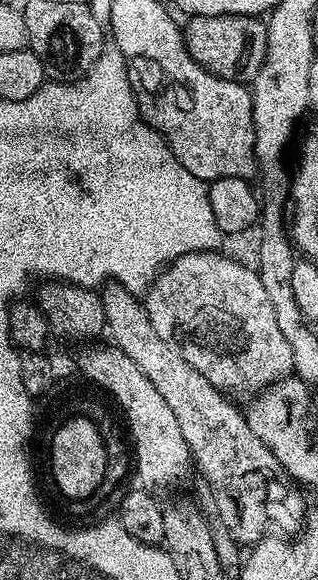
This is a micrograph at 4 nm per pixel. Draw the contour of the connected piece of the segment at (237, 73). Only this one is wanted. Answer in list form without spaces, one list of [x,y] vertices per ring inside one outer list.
[[[190,16],[188,22],[190,25],[185,25],[184,35],[186,38],[186,48],[190,51],[190,57],[199,64],[204,70],[208,70],[213,76],[219,76],[225,80],[237,80],[239,82],[251,82],[256,76],[257,72],[261,68],[261,64],[265,62],[266,47],[268,46],[268,38],[266,37],[266,25],[265,19],[256,16]]]

